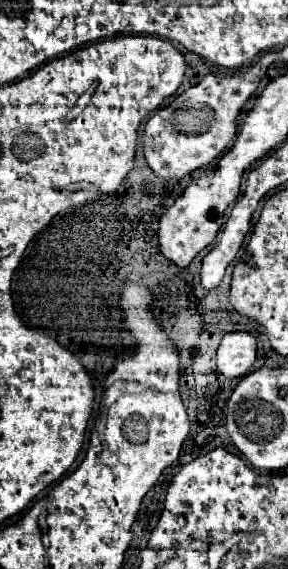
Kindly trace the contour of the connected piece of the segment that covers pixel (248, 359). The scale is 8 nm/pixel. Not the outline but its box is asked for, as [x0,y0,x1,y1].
[217,331,257,377]

